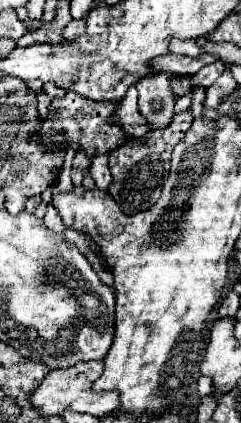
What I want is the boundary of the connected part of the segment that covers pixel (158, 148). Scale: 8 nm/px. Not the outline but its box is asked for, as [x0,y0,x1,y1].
[108,112,192,214]

